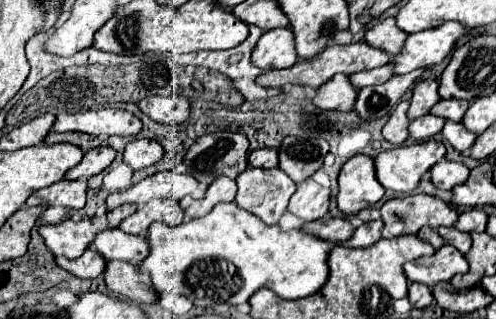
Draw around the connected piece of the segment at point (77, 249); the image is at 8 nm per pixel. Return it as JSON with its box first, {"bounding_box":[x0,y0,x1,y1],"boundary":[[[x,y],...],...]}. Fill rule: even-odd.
{"bounding_box":[39,205,137,259],"boundary":[[[121,205],[113,211],[107,211],[103,217],[91,217],[81,221],[63,221],[59,225],[41,225],[39,233],[43,235],[51,253],[63,255],[67,259],[77,259],[89,247],[97,233],[105,229],[119,227],[119,223],[137,211],[135,205]]]}

